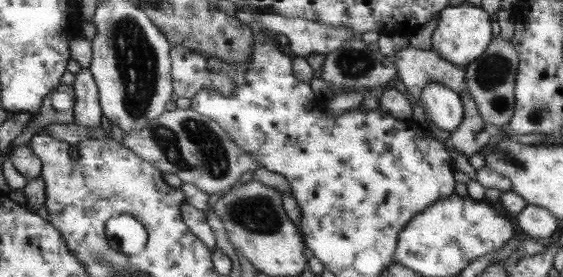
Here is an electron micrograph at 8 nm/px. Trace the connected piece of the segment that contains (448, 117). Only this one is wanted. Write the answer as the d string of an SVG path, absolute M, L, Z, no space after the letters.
M430 83L422 89L420 102L424 117L429 119L437 129L449 134L458 129L462 123L465 109L460 96L441 83Z

